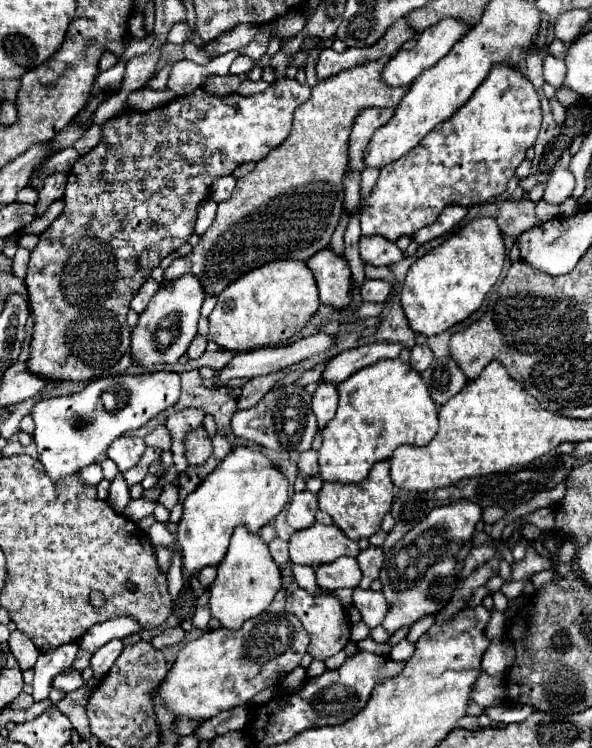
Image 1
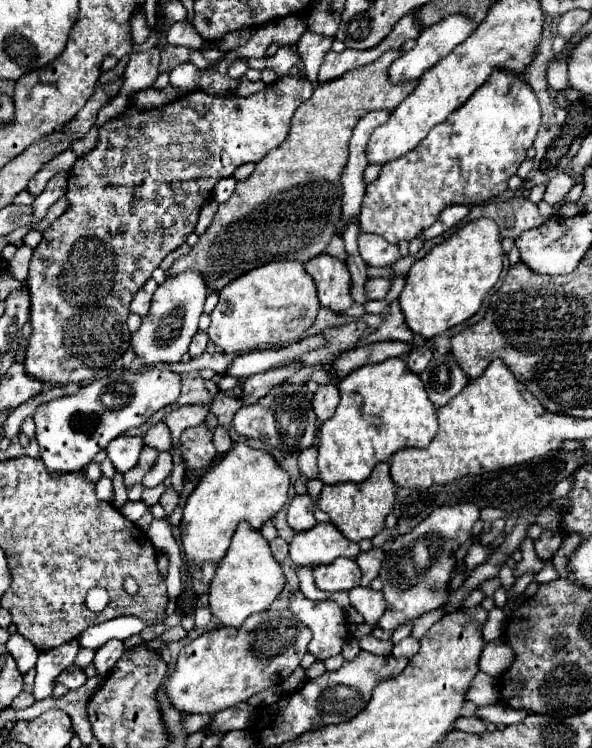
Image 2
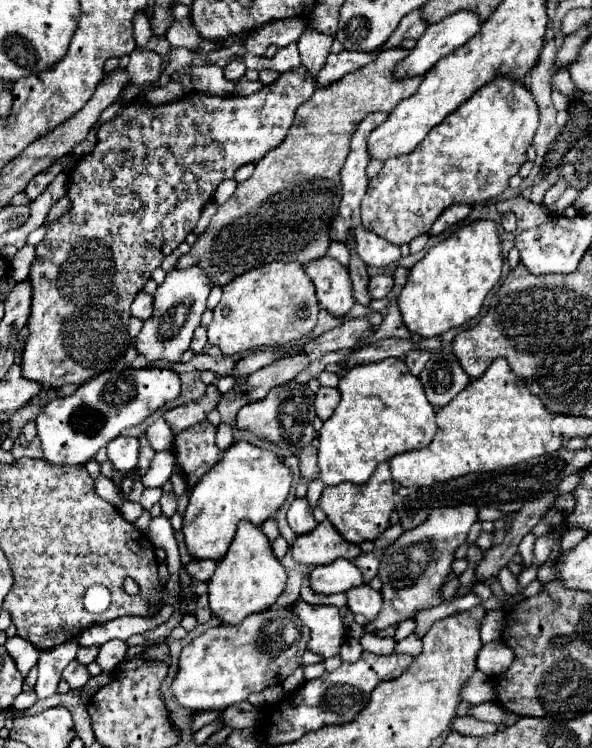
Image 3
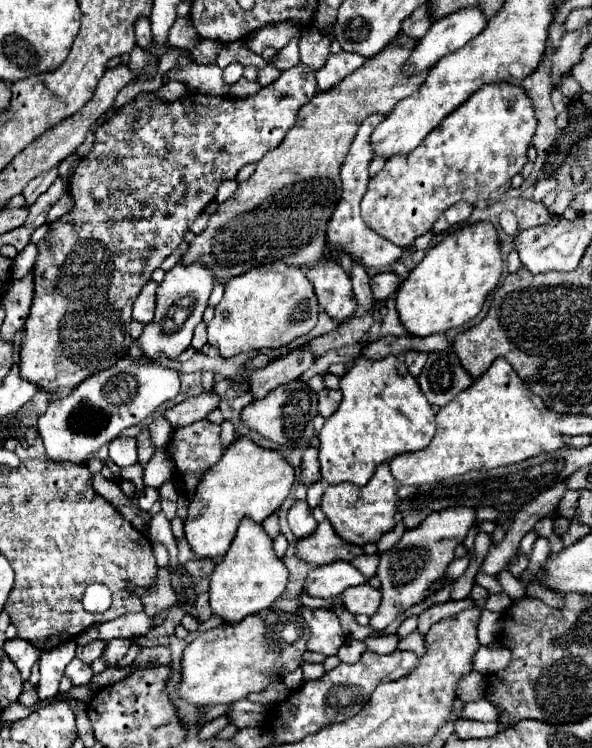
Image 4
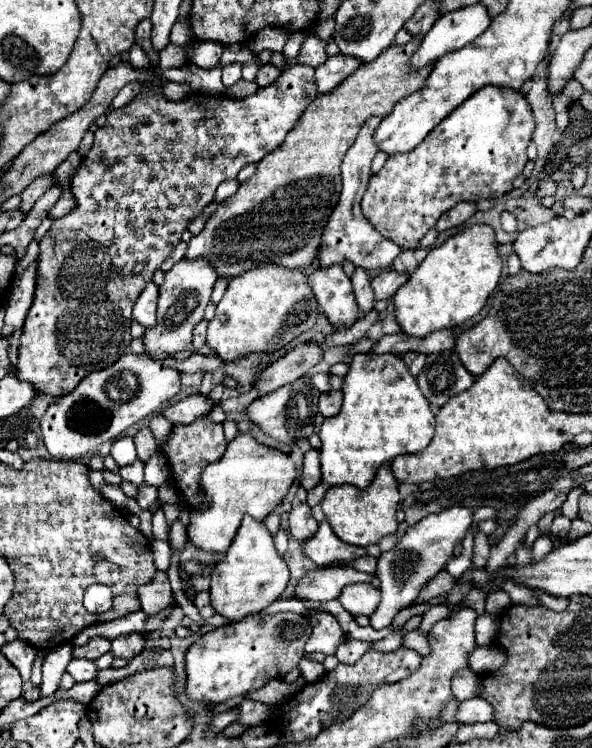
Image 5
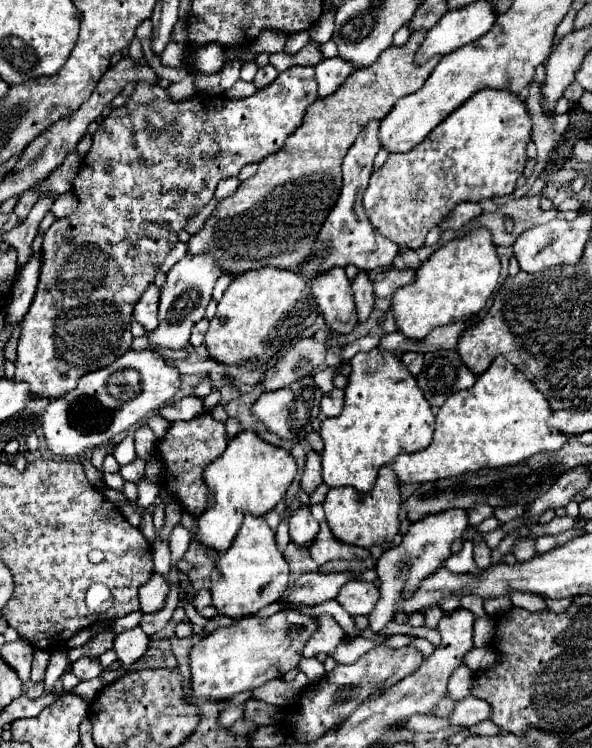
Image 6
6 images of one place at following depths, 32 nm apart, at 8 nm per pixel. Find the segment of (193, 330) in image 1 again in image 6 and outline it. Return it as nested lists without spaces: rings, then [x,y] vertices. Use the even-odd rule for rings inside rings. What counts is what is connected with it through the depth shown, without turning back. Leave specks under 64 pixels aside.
[[[184,256],[180,262],[176,262],[170,272],[166,274],[166,284],[160,288],[160,306],[158,306],[158,328],[148,332],[148,350],[160,352],[162,348],[168,350],[182,350],[190,344],[190,330],[192,326],[204,318],[204,310],[208,302],[212,300],[212,288],[222,272],[216,268],[216,262],[212,256]]]

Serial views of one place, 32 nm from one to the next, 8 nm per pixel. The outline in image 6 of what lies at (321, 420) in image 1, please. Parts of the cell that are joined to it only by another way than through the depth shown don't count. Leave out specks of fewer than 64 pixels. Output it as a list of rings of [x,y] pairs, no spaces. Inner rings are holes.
[[[334,388],[330,394],[324,394],[320,400],[320,412],[324,416],[338,416],[344,406],[344,392]]]

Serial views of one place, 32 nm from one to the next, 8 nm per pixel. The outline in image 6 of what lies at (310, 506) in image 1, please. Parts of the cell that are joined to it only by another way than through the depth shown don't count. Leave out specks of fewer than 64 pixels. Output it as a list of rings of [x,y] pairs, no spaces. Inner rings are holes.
[[[298,506],[294,508],[292,516],[290,516],[290,538],[296,546],[306,548],[318,532],[318,522],[314,520],[314,516],[310,514],[308,506]]]

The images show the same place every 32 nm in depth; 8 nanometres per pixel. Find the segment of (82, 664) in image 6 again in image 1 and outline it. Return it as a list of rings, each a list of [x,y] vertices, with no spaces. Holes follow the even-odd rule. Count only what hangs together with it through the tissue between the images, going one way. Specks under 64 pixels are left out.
[[[76,670],[60,672],[60,674],[54,678],[54,688],[62,690],[64,694],[78,690],[82,684],[84,684],[84,682],[82,682],[82,678],[80,678],[80,672],[76,672]]]

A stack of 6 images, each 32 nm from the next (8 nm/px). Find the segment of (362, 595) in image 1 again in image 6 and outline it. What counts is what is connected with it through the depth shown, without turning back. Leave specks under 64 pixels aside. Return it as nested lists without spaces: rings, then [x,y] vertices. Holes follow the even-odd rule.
[[[354,580],[354,582],[344,584],[336,600],[344,606],[344,610],[350,616],[358,616],[358,614],[368,616],[374,610],[378,598],[380,598],[380,592],[372,582]]]

